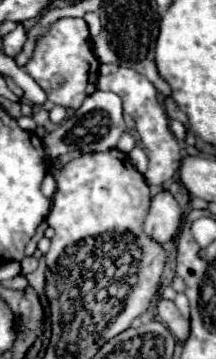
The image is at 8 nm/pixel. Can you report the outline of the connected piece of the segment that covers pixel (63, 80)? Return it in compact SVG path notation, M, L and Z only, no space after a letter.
M64 17L50 25L48 33L36 39L32 57L24 65L24 71L46 91L48 99L66 109L78 109L86 97L96 91L96 79L100 63L94 57L90 43L90 29L84 19Z

